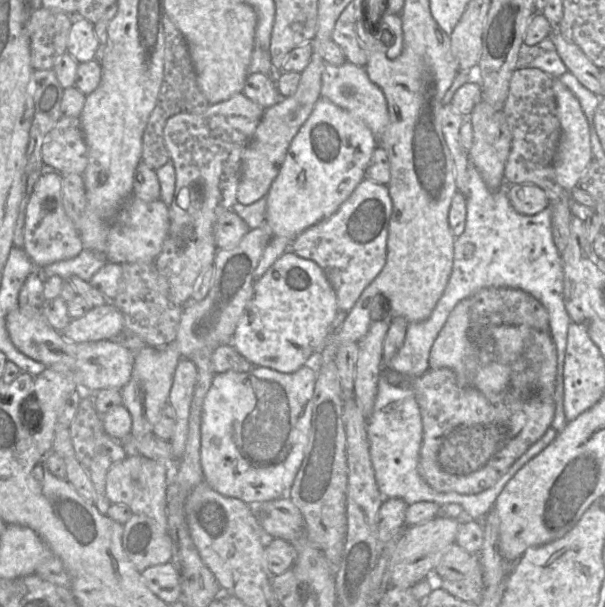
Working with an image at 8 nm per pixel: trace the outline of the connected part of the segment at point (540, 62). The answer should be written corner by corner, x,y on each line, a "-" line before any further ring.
550,36
534,46
527,47
523,44
516,68
537,68
553,79
567,72

